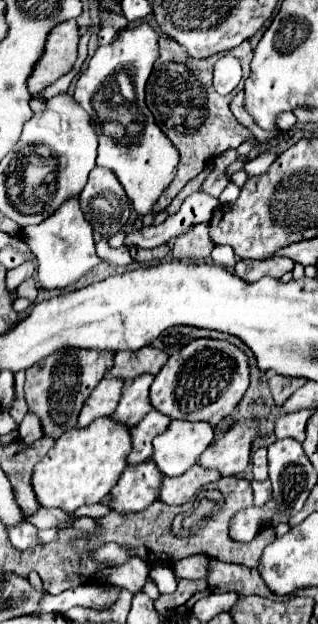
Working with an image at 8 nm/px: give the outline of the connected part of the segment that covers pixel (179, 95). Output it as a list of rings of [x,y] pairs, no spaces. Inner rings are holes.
[[[167,36],[159,38],[159,46],[161,56],[155,62],[147,82],[147,106],[153,112],[157,126],[179,150],[181,160],[177,166],[175,180],[157,200],[157,212],[161,212],[177,196],[177,192],[205,168],[207,162],[211,162],[229,148],[237,148],[245,138],[251,138],[251,132],[243,124],[239,124],[229,110],[233,94],[221,96],[213,88],[213,66],[217,58],[191,58],[187,56],[183,46],[179,46]]]

